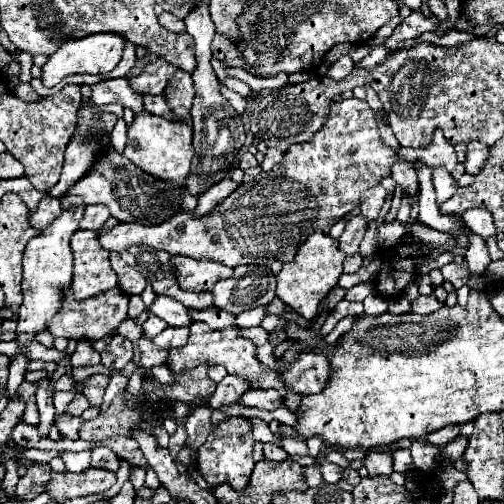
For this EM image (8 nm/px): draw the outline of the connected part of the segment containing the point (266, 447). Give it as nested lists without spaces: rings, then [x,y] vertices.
[[[275,442],[263,444],[263,452],[265,452],[265,456],[271,458],[271,460],[283,460],[283,458],[287,458],[287,452],[285,452],[279,444],[275,444]]]

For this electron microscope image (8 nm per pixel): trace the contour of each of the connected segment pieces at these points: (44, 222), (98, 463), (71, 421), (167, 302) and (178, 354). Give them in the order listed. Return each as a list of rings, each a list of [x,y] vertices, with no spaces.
[[[45,194],[45,196],[41,198],[41,202],[39,202],[37,210],[35,210],[35,212],[31,212],[31,222],[33,222],[33,226],[35,226],[35,228],[43,230],[43,228],[51,226],[51,222],[53,222],[61,212],[63,212],[61,202],[59,202],[57,198],[51,198],[51,196],[47,196],[47,194]]]
[[[93,448],[91,450],[91,466],[105,468],[105,470],[117,470],[119,468],[119,458],[109,448]]]
[[[56,414],[54,423],[57,426],[59,433],[71,440],[78,440],[78,429],[81,424],[79,417],[71,416],[69,414]]]
[[[157,296],[157,300],[151,304],[149,310],[155,316],[163,318],[171,328],[189,328],[193,324],[187,308],[185,306],[179,306],[179,302],[175,302],[173,298]]]
[[[195,322],[195,326],[191,326],[191,334],[189,334],[187,344],[181,348],[173,348],[169,352],[167,366],[175,374],[185,374],[199,364],[207,364],[207,366],[221,364],[227,368],[229,374],[235,374],[239,378],[249,380],[251,388],[275,388],[283,398],[289,388],[297,394],[303,394],[303,396],[319,394],[331,376],[329,356],[323,352],[317,352],[317,354],[315,352],[301,352],[289,362],[283,356],[279,356],[279,358],[275,358],[275,368],[269,368],[267,364],[263,364],[257,358],[257,346],[251,340],[243,338],[239,334],[237,326],[229,326],[223,330],[211,330],[203,322]]]

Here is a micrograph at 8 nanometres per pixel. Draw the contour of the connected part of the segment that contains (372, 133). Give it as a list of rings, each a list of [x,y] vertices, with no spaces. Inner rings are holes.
[[[351,98],[351,100],[331,102],[331,108],[329,108],[329,114],[327,114],[327,120],[325,120],[323,128],[317,130],[309,142],[291,146],[285,152],[285,158],[283,158],[281,164],[277,164],[269,172],[261,172],[259,178],[255,178],[253,182],[243,182],[209,216],[191,218],[189,212],[179,212],[179,214],[171,216],[167,222],[163,222],[159,226],[143,226],[143,224],[137,224],[137,222],[119,222],[117,226],[113,226],[107,232],[97,232],[97,238],[99,238],[99,244],[109,252],[111,250],[121,252],[121,250],[127,250],[127,246],[145,244],[145,246],[151,246],[155,250],[165,250],[169,254],[189,256],[193,260],[215,260],[215,262],[221,262],[225,266],[231,266],[231,268],[235,268],[239,264],[271,266],[275,260],[291,262],[293,256],[297,254],[299,246],[315,230],[321,230],[321,232],[327,234],[329,228],[335,222],[339,222],[347,212],[359,208],[359,204],[361,204],[359,198],[365,190],[377,186],[383,178],[391,176],[391,166],[395,162],[405,162],[405,160],[411,166],[421,162],[423,166],[427,166],[431,170],[435,170],[435,168],[453,170],[459,164],[453,146],[443,138],[441,130],[433,132],[433,140],[425,148],[403,148],[403,146],[399,146],[397,150],[393,150],[391,146],[387,146],[383,142],[383,138],[379,134],[377,114],[369,108],[369,104],[365,100]]]

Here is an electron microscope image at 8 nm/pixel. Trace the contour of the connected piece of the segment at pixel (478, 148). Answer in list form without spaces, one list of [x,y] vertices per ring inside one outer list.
[[[469,142],[467,144],[467,158],[465,158],[465,172],[467,174],[479,174],[479,170],[487,162],[489,148],[483,142]]]

